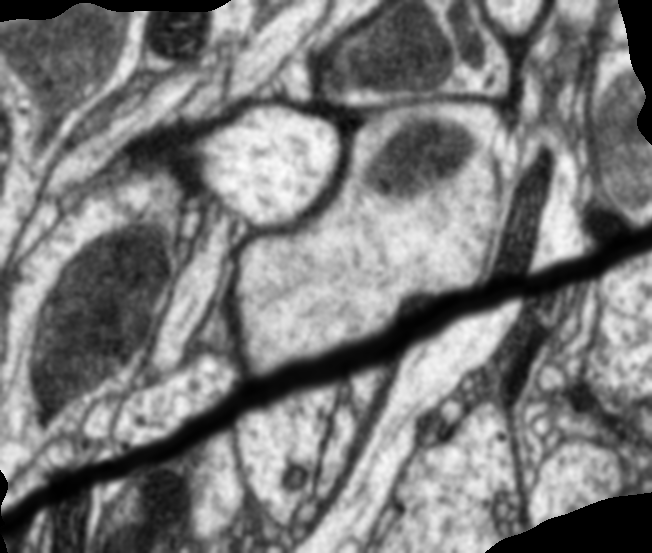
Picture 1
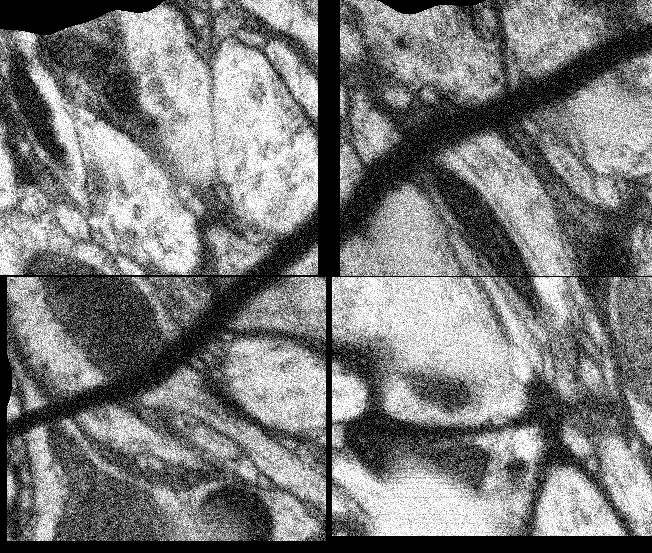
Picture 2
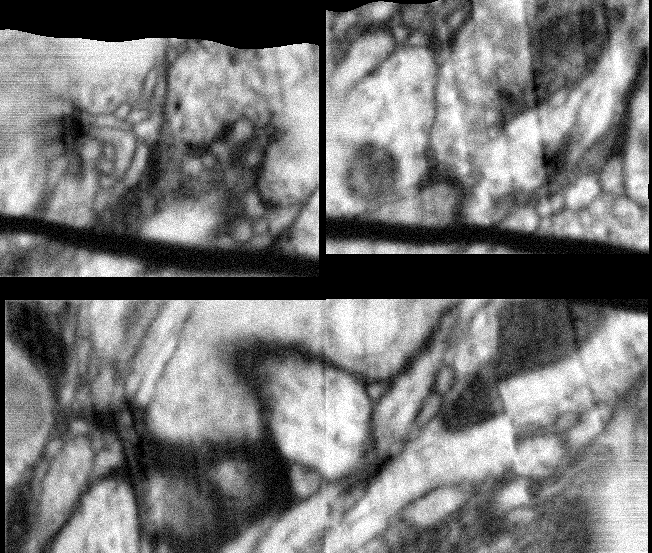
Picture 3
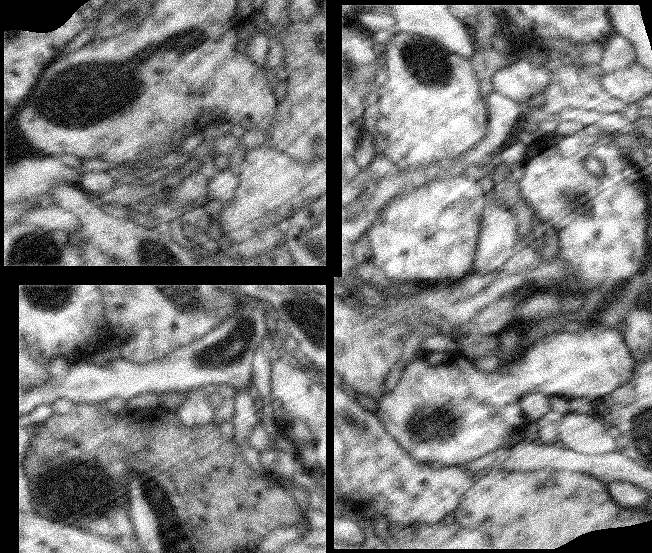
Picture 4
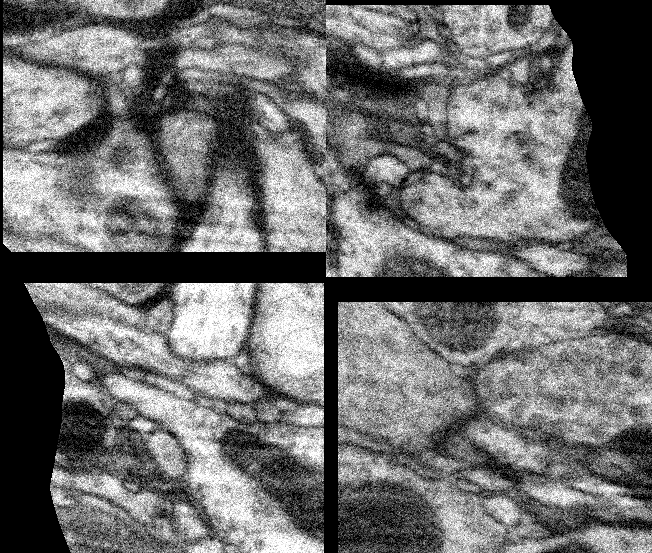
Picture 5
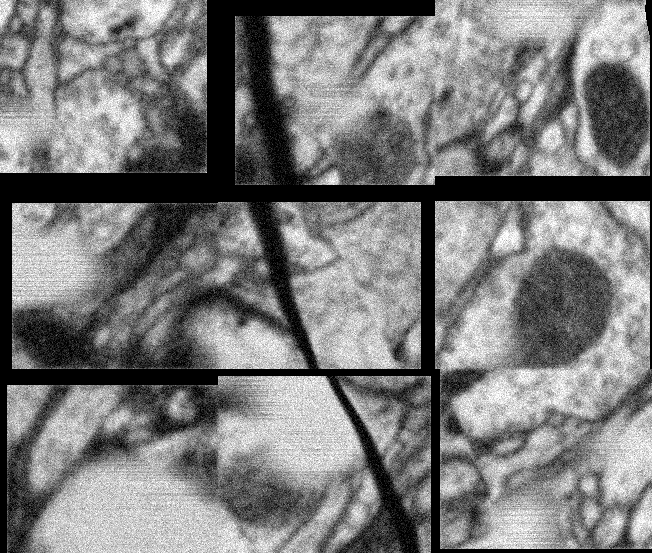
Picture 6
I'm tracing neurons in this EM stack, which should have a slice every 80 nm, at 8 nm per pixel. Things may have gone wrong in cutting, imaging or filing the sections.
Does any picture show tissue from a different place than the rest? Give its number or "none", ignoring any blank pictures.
4

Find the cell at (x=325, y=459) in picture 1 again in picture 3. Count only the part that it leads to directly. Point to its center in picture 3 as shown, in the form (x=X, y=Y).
(x=366, y=50)

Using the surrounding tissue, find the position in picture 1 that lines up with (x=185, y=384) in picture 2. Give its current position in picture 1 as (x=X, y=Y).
(x=186, y=169)

